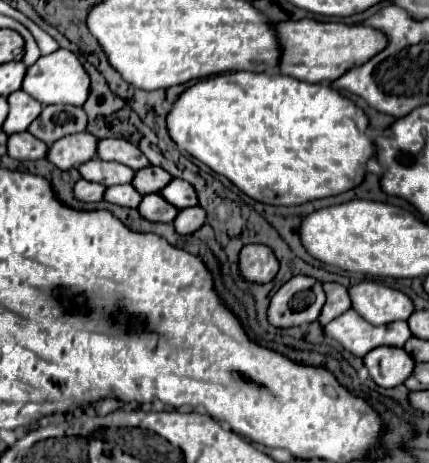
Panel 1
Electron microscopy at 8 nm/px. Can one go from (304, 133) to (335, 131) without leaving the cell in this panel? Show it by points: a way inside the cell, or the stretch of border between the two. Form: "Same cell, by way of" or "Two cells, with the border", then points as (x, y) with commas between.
Same cell, by way of (320, 131)

